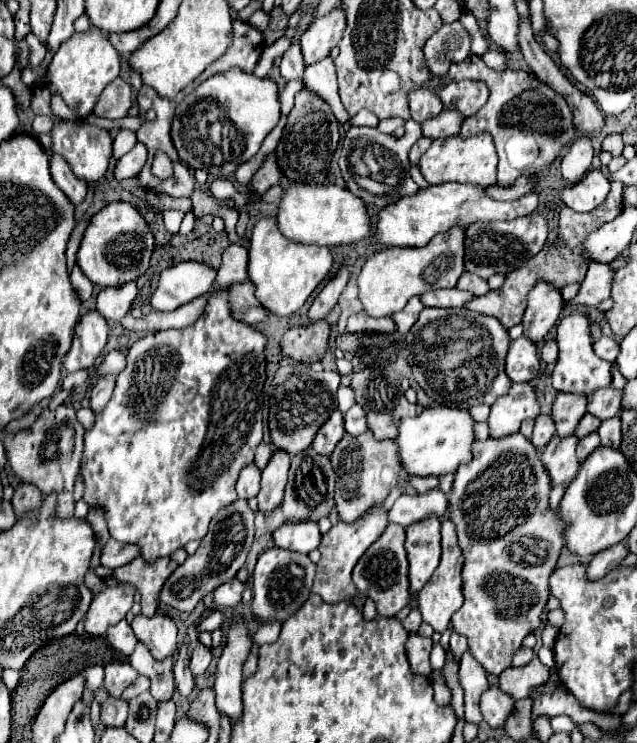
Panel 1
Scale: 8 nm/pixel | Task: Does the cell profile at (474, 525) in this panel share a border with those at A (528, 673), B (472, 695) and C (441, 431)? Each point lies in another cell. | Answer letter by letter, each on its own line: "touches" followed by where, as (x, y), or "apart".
A: touches (504, 669)
B: touches (477, 661)
C: touches (469, 461)

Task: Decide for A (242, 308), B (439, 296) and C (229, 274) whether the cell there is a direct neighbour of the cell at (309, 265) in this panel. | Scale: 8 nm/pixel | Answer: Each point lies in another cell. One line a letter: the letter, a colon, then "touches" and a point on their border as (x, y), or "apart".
A: touches (258, 298)
B: apart
C: touches (247, 266)

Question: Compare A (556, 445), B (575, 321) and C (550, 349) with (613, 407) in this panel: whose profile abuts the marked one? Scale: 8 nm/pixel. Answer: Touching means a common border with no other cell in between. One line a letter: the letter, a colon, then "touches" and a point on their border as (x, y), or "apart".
A: apart
B: touches (598, 388)
C: apart

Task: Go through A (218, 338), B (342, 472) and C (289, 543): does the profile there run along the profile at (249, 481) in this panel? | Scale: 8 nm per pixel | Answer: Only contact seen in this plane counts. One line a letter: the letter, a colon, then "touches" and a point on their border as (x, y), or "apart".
A: touches (237, 479)
B: apart
C: apart

